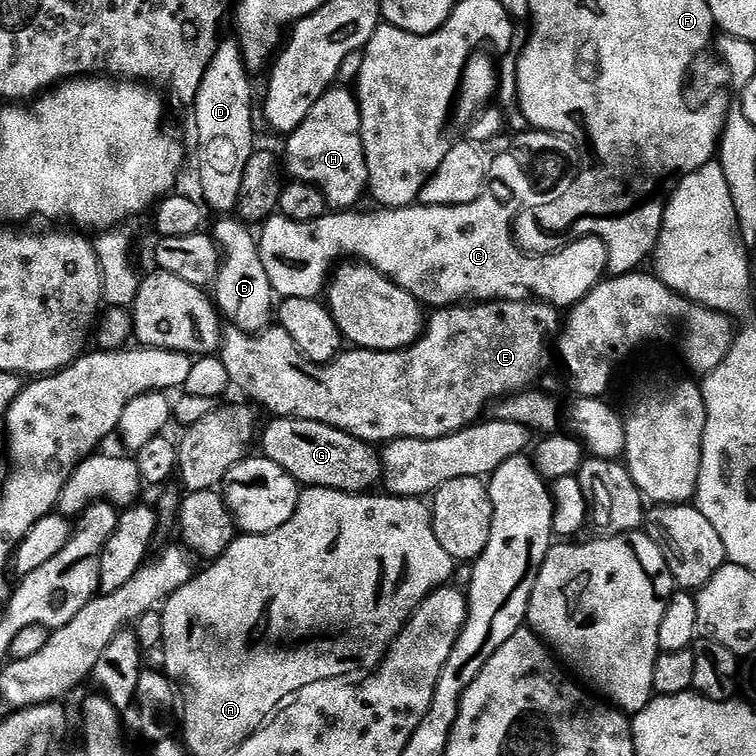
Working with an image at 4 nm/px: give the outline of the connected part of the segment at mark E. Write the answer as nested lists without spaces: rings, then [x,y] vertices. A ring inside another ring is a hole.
[[[525,298],[522,300],[490,300],[487,302],[461,302],[453,304],[447,308],[437,308],[427,317],[426,327],[423,336],[415,340],[409,348],[400,348],[396,352],[375,352],[369,348],[353,347],[351,350],[341,351],[336,359],[329,364],[315,364],[310,358],[306,358],[298,350],[298,342],[286,334],[286,330],[279,326],[269,326],[262,332],[249,334],[239,330],[228,330],[224,333],[224,342],[218,353],[220,360],[226,366],[228,379],[233,385],[236,384],[249,396],[249,401],[258,400],[265,404],[270,411],[276,412],[280,418],[295,418],[297,420],[313,420],[334,426],[338,430],[348,432],[352,436],[357,436],[360,440],[367,440],[373,446],[383,445],[389,440],[398,438],[442,438],[454,434],[458,430],[468,428],[477,423],[485,415],[484,407],[512,393],[529,387],[528,384],[540,372],[540,367],[544,364],[544,355],[548,352],[548,343],[553,343],[554,337],[561,331],[562,316],[551,304],[546,304],[542,300],[535,298]]]

